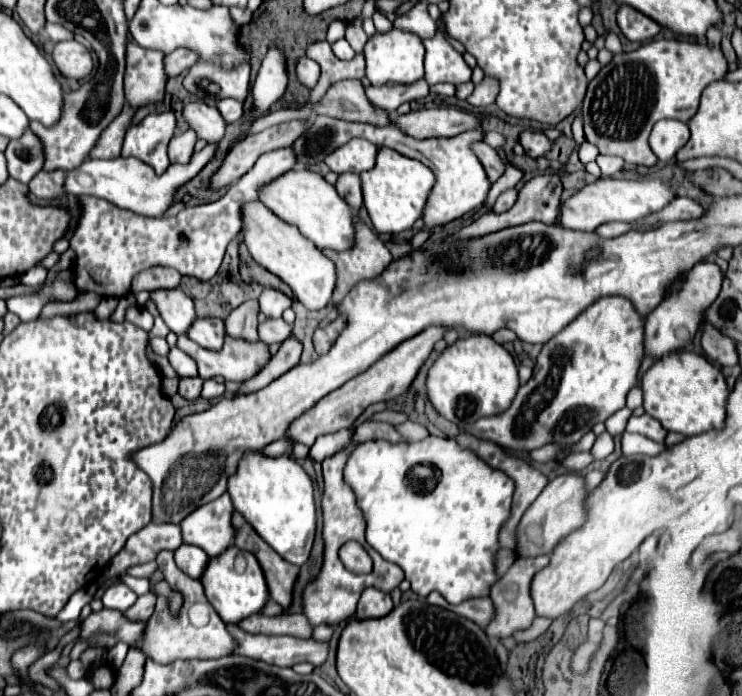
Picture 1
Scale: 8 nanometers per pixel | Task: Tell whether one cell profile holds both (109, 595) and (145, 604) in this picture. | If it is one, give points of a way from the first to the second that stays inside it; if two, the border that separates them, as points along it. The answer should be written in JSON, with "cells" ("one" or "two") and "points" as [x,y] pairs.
{"cells":"two","points":[[123,613],[123,611],[126,611],[128,608],[130,608],[130,606],[133,606],[134,602],[139,597]]}

